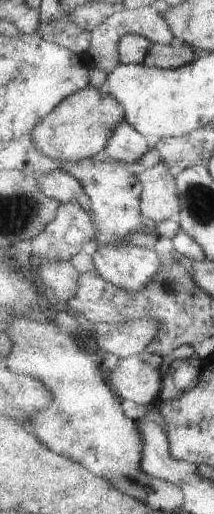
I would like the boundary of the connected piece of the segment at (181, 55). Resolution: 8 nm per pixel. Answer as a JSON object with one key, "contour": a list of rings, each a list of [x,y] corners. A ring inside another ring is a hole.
{"contour":[[[178,42],[173,45],[157,43],[151,47],[146,64],[155,68],[178,69],[195,62],[197,59],[195,50],[188,43]]]}

